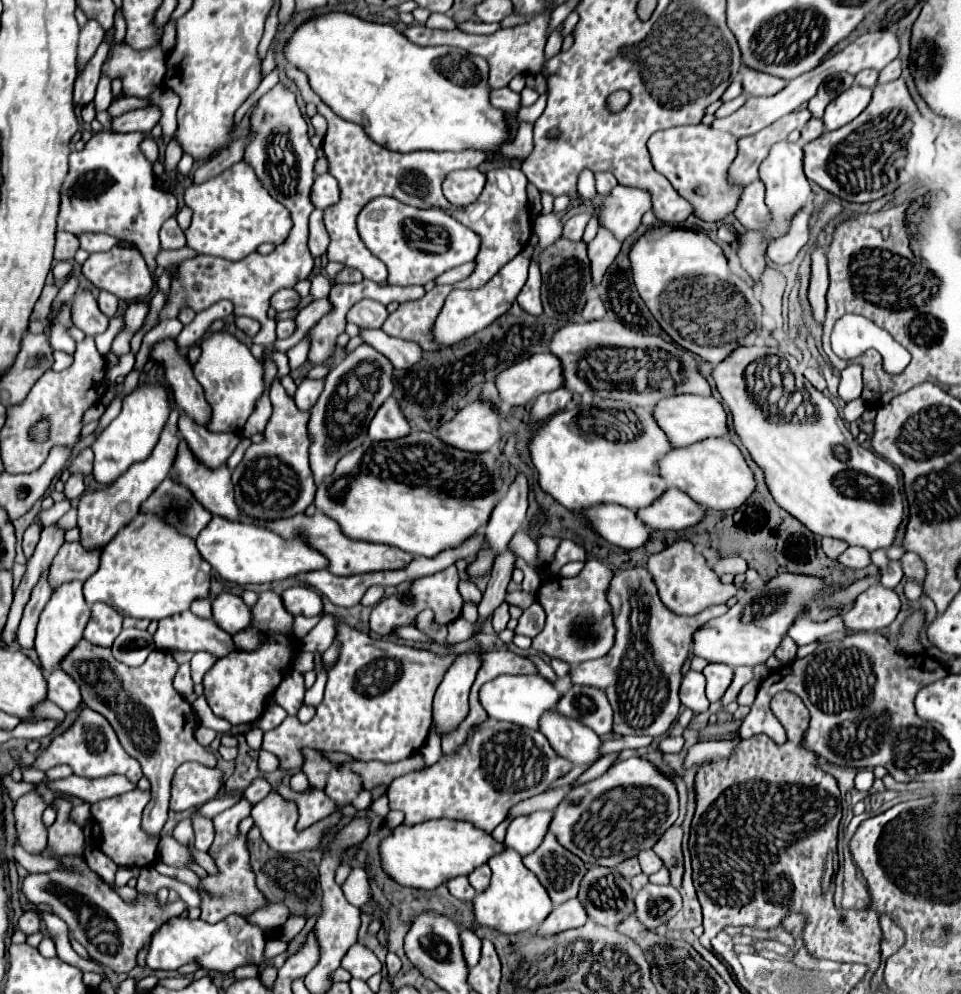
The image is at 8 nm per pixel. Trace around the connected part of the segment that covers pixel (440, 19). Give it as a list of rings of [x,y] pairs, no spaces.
[[[432,13],[430,19],[426,21],[426,25],[430,25],[430,29],[452,29],[454,27],[454,21],[446,15],[440,15],[440,13]]]

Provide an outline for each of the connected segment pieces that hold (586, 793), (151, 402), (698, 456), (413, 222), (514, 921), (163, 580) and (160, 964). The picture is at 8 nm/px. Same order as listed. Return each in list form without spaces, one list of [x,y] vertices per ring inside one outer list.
[[[632,757],[614,763],[602,777],[572,787],[558,803],[550,821],[550,831],[560,845],[576,853],[588,865],[616,867],[628,857],[636,857],[674,825],[678,817],[678,793],[650,761]]]
[[[144,383],[136,387],[130,395],[124,397],[122,409],[118,417],[104,429],[104,433],[94,441],[94,477],[100,483],[112,483],[128,465],[148,457],[152,453],[152,445],[156,445],[160,431],[168,419],[170,413],[170,399],[168,399],[168,387],[160,383]]]
[[[712,437],[688,447],[670,449],[662,459],[658,459],[658,475],[672,487],[688,493],[690,499],[702,507],[726,511],[736,509],[744,503],[744,497],[754,489],[754,477],[746,465],[740,449],[726,437]]]
[[[378,197],[358,215],[358,233],[364,245],[388,267],[390,285],[426,285],[448,269],[474,261],[480,235],[458,223],[442,209],[416,209],[392,197]]]
[[[506,845],[498,855],[490,857],[488,865],[492,869],[492,881],[488,889],[478,893],[472,901],[478,925],[486,925],[502,933],[520,933],[520,931],[536,929],[552,911],[552,901],[546,889],[540,885],[538,877],[532,875],[524,867],[522,857]]]
[[[138,515],[124,529],[120,529],[120,533],[102,549],[98,571],[92,577],[88,577],[84,583],[84,599],[88,605],[96,601],[106,603],[122,617],[156,621],[190,609],[190,603],[198,597],[208,597],[210,569],[212,567],[200,557],[196,543],[192,539],[180,537],[180,533],[164,525],[160,517]]]
[[[184,915],[168,919],[152,937],[150,951],[146,955],[146,965],[150,969],[164,969],[174,971],[180,965],[196,959],[202,969],[214,969],[222,973],[232,973],[240,965],[264,961],[264,931],[258,925],[248,923],[242,915],[228,915],[218,923],[206,921],[192,921]]]

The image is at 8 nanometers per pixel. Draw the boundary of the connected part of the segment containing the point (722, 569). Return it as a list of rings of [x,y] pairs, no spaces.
[[[718,557],[712,569],[718,575],[724,575],[724,573],[738,575],[738,573],[744,573],[748,569],[748,565],[746,565],[746,561],[742,557]]]

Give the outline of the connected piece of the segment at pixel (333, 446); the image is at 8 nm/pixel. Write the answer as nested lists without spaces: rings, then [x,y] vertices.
[[[360,345],[348,353],[346,359],[326,375],[326,387],[310,409],[312,417],[308,425],[312,433],[310,467],[316,483],[332,473],[336,461],[348,453],[348,449],[354,449],[360,445],[360,441],[366,439],[368,421],[374,417],[378,405],[382,405],[392,395],[392,389],[392,363],[368,345]]]

